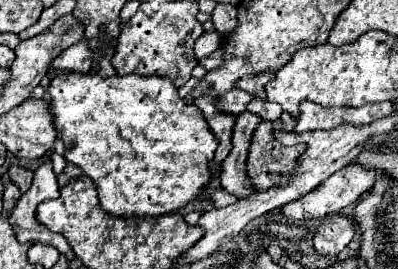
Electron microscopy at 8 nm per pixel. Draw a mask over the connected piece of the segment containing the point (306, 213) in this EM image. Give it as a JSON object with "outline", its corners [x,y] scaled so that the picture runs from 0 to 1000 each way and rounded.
{"outline":[[[884,606],[879,621],[864,621],[859,636],[844,636],[839,651],[829,651],[814,680],[804,680],[774,725],[764,725],[764,732],[754,732],[734,755],[719,755],[709,770],[709,792],[719,807],[729,807],[734,822],[774,822],[774,814],[814,807],[824,792],[844,792],[859,770],[874,770],[874,762],[894,755],[920,710],[930,710],[930,695],[940,688],[945,665],[950,665],[950,636],[930,636],[930,621],[899,621],[899,606]]]}

